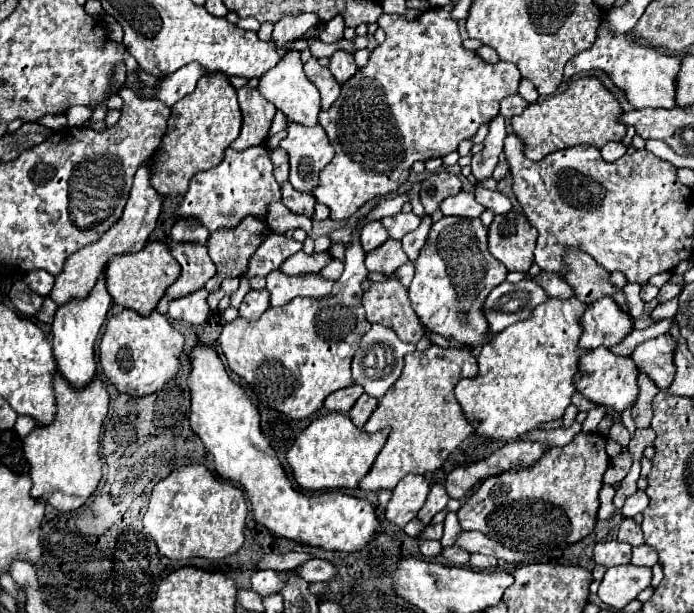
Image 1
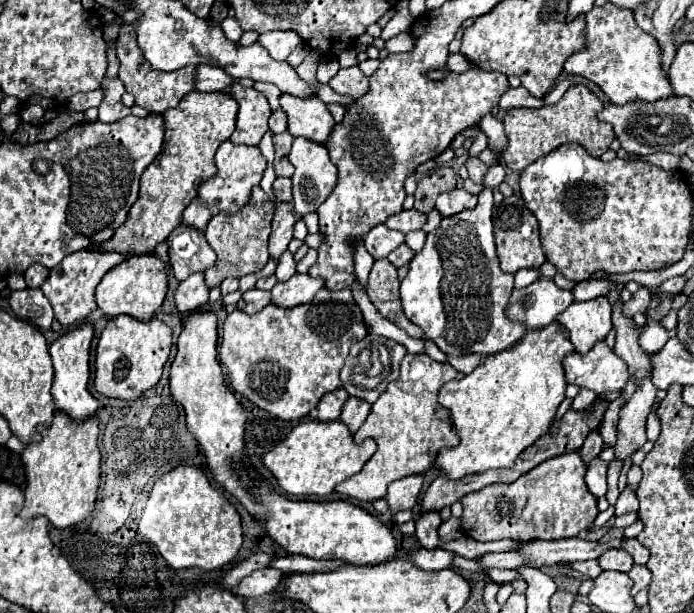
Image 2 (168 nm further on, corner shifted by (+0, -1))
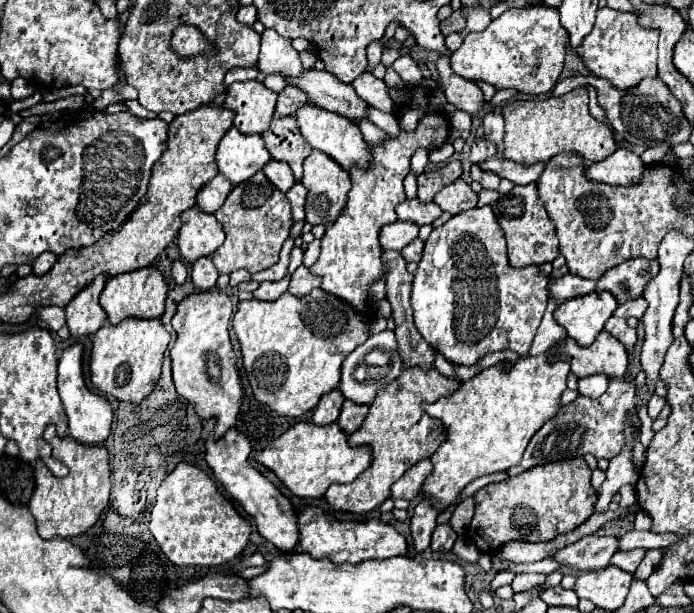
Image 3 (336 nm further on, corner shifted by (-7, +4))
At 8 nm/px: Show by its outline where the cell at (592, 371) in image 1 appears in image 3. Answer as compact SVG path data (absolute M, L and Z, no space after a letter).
M601 330L599 336L595 338L595 342L591 346L579 346L575 340L571 338L563 338L559 342L555 342L555 346L559 346L559 354L555 354L551 360L565 360L571 364L571 372L579 378L583 376L591 376L591 374L607 374L609 378L623 378L627 374L627 366L629 366L629 358L627 358L627 350L625 346L613 338L607 330Z

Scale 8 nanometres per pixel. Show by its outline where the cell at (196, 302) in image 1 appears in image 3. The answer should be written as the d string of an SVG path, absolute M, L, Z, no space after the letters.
M203 256L191 266L191 280L193 280L195 288L199 288L199 290L215 288L217 278L219 278L219 272L217 272L211 256Z

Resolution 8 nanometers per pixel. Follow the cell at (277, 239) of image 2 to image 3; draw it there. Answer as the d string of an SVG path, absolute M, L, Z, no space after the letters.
M297 182L297 184L287 192L287 198L289 198L291 208L293 208L293 220L303 220L303 218L305 218L305 212L303 212L305 196L307 196L307 188L305 188L301 182Z

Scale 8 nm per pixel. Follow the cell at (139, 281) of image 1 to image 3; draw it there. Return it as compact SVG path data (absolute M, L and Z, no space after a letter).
M147 266L137 272L127 272L127 274L109 278L101 292L99 302L107 314L109 324L117 326L125 318L141 318L141 320L159 318L165 308L165 298L167 298L167 282L165 282L163 274L155 266Z

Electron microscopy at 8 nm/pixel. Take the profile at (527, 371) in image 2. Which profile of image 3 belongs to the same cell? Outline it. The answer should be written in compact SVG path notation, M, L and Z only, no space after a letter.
M547 354L539 356L527 356L519 358L519 362L511 370L501 370L497 366L485 368L479 376L475 376L469 382L463 382L459 390L455 390L451 396L441 398L439 402L427 406L427 414L433 418L439 418L445 426L445 440L437 448L437 452L431 456L433 462L433 474L423 482L423 498L431 498L435 510L443 512L449 506L455 504L463 488L473 482L479 476L493 474L493 472L505 472L511 466L519 464L523 458L523 452L531 440L531 436L559 410L559 398L563 390L567 388L567 374L569 364L567 362L547 362Z

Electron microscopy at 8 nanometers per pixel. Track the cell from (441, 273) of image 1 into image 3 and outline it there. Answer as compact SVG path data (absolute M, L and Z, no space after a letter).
M491 206L471 208L455 214L449 222L435 228L425 242L425 252L419 262L411 294L415 328L447 358L447 362L457 366L473 366L485 354L497 350L513 350L519 356L527 356L547 308L547 282L549 280L539 266L513 268L509 264L503 230L491 212Z

